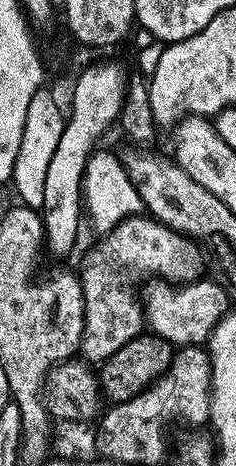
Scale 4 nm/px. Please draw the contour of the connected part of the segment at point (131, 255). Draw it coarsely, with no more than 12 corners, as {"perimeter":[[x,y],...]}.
{"perimeter":[[126,218],[80,269],[80,354],[105,362],[144,330],[114,265],[175,284],[203,277],[199,247]]}

